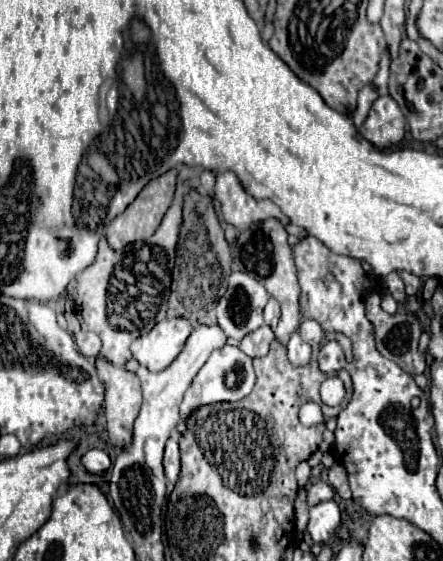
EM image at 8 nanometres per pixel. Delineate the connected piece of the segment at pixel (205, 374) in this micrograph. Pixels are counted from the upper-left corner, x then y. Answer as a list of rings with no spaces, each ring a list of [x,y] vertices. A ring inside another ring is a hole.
[[[224,345],[222,349],[212,351],[210,359],[208,359],[206,365],[198,371],[198,375],[194,377],[192,385],[188,387],[188,391],[186,391],[186,395],[184,395],[184,401],[182,401],[182,405],[180,405],[182,423],[178,425],[178,431],[184,433],[184,429],[186,429],[186,427],[184,427],[186,417],[188,417],[194,409],[198,409],[200,405],[218,403],[218,401],[240,401],[242,397],[246,397],[246,395],[252,391],[254,381],[256,381],[256,375],[254,375],[254,369],[252,369],[252,359],[250,359],[248,355],[244,355],[238,347]],[[230,371],[234,371],[234,375],[236,375],[236,387],[234,387],[234,389],[230,389],[230,387],[226,385],[226,375],[228,375]]]

